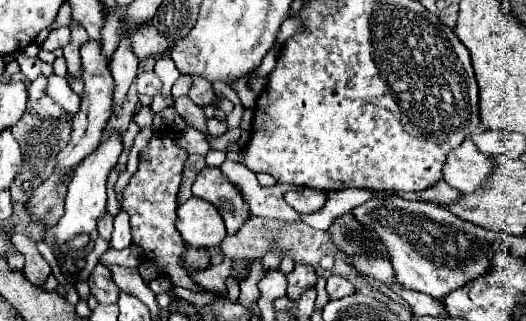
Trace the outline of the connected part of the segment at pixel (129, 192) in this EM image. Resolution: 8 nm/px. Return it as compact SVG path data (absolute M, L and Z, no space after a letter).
M174 128L156 130L154 136L148 140L146 148L140 150L140 166L124 190L122 208L130 216L132 242L144 250L144 260L154 262L170 278L172 286L180 286L190 292L206 292L180 266L184 242L174 226L176 208L178 208L178 188L182 182L182 168L186 164L186 158L188 152L176 144Z

